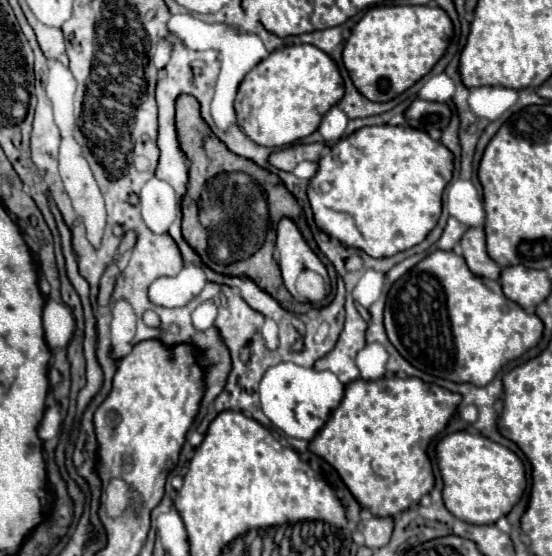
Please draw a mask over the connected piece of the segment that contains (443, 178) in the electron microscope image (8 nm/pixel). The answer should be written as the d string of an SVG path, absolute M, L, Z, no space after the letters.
M366 126L342 138L320 158L320 168L308 186L308 200L314 210L316 224L340 240L344 246L358 248L372 258L394 256L420 244L438 224L442 212L442 192L452 178L454 156L438 140L410 126Z

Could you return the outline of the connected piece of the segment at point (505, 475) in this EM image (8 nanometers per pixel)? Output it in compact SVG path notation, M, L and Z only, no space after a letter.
M464 430L448 434L436 452L444 480L444 504L458 520L468 520L468 524L494 524L520 502L528 484L526 468L506 446Z

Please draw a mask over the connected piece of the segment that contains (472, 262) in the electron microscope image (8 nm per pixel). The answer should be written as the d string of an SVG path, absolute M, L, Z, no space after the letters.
M470 228L462 242L462 256L466 258L468 268L482 278L490 278L490 280L498 280L500 278L500 266L488 256L486 252L486 234L484 228Z

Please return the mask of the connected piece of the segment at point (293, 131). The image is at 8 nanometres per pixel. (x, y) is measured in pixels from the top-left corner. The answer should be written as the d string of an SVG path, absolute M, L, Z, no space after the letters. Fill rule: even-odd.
M312 44L274 50L242 80L236 96L236 118L244 134L268 148L288 146L318 130L322 116L344 96L344 80L336 62Z

